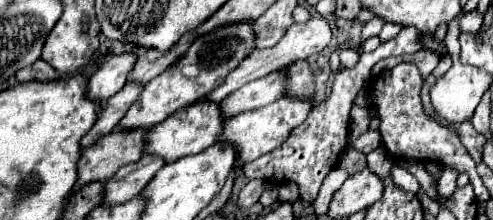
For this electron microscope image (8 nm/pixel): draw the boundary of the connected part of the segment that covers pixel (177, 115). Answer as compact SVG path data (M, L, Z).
M202 99L198 103L192 103L184 109L174 111L168 119L154 125L148 133L146 153L162 155L166 163L172 163L184 155L194 155L194 153L200 153L202 149L214 145L220 137L222 127L224 127L224 117L220 115L220 105L218 103L204 103L204 99Z

